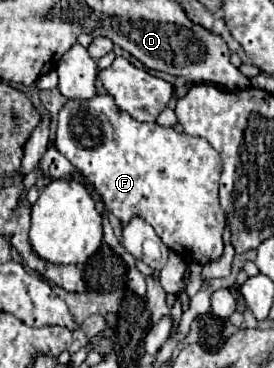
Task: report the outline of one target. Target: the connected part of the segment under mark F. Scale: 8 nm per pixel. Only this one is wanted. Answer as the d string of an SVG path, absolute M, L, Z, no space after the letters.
M97 94L85 102L69 100L61 108L57 124L57 150L95 184L107 208L111 208L121 222L141 216L155 228L165 246L199 264L213 262L223 254L225 212L219 204L221 158L217 150L205 142L205 138L175 132L175 128L165 128L157 122L137 122L127 112L117 108L109 94Z

